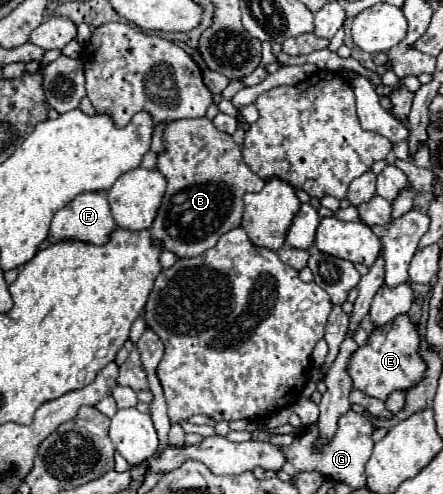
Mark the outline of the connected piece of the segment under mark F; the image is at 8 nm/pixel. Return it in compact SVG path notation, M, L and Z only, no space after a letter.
M85 192L53 216L47 240L53 244L77 240L101 246L109 242L109 234L113 230L115 220L111 216L105 194Z

